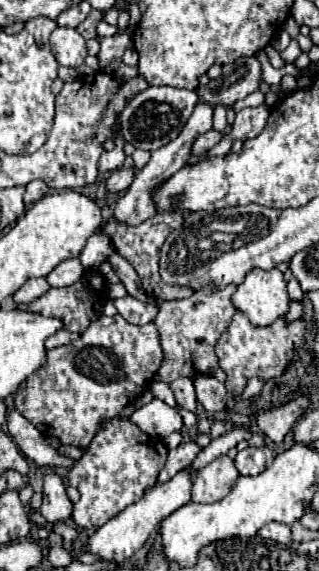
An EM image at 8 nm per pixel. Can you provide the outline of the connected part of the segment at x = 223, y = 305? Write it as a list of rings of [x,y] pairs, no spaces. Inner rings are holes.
[[[226,285],[224,289],[214,291],[214,287],[202,287],[188,299],[180,301],[162,301],[160,311],[154,319],[158,331],[160,331],[160,343],[164,349],[164,361],[158,369],[156,377],[164,383],[170,383],[178,377],[190,377],[196,379],[198,375],[210,375],[210,369],[216,367],[214,359],[214,343],[226,331],[230,325],[230,319],[234,315],[234,305],[230,303],[232,293],[236,291],[236,285]]]

